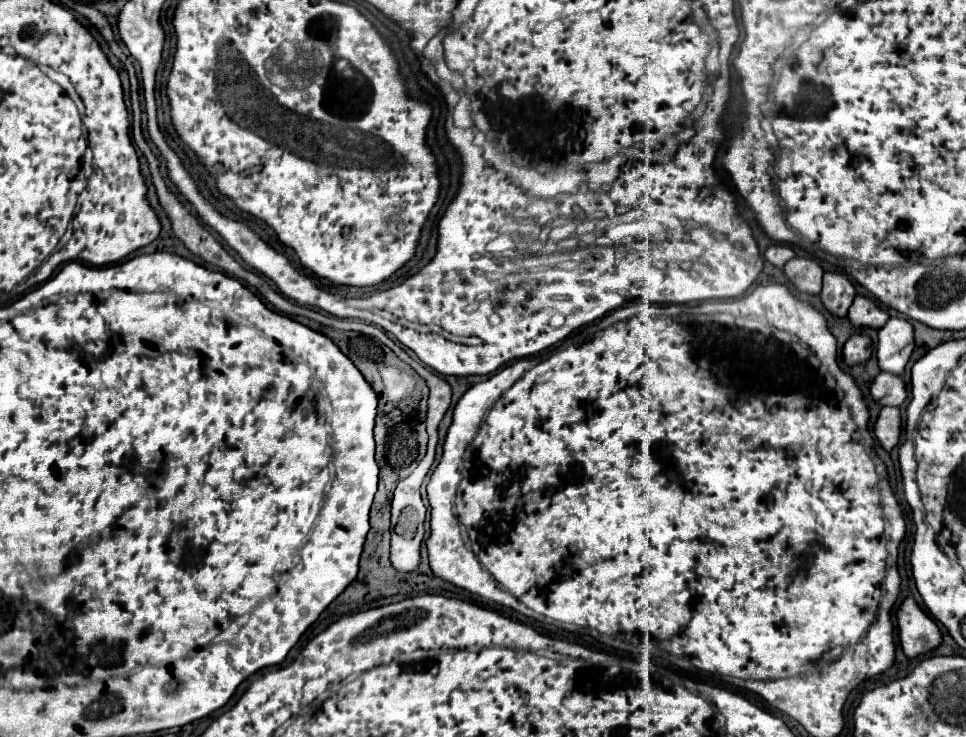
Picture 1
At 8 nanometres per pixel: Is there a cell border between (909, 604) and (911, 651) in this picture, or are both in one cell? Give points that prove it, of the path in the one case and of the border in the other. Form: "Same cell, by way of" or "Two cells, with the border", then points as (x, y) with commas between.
Same cell, by way of (914, 626), (905, 637)

